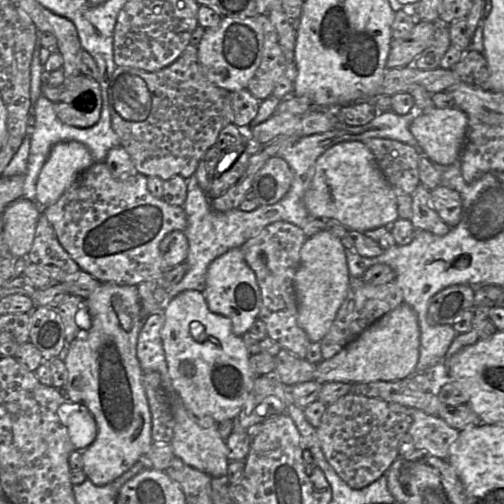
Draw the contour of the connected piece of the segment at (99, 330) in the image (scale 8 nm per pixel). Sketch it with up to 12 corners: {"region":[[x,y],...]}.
{"region":[[101,283],[60,357],[104,486],[153,444],[137,286]]}

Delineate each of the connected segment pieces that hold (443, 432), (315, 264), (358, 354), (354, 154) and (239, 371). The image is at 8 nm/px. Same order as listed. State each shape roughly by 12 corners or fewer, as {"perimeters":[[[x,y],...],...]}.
{"perimeters":[[[410,408],[415,449],[447,459],[460,431]],[[307,237],[294,276],[298,324],[320,342],[350,275],[341,238]],[[402,302],[331,359],[320,383],[402,380],[419,359],[417,313]],[[361,141],[317,158],[304,205],[358,232],[399,218]],[[203,292],[168,298],[169,376],[188,411],[242,410],[258,376]]]}

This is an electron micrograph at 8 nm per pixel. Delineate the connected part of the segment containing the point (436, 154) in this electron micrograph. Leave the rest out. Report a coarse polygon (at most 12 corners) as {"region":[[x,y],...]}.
{"region":[[457,107],[419,112],[409,130],[441,165],[460,158],[469,129]]}

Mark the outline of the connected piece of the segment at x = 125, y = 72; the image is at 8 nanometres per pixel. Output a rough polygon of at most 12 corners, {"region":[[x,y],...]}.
{"region":[[188,44],[147,72],[116,66],[112,128],[136,171],[196,172],[234,121]]}

